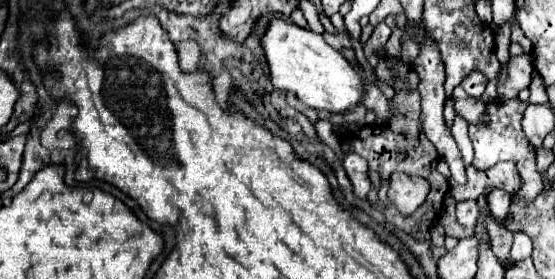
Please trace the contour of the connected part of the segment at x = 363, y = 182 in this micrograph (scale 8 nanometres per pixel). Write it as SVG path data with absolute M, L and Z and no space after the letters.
M347 152L345 154L345 160L343 160L343 166L345 166L345 172L347 172L347 178L351 180L353 184L353 194L357 198L365 198L369 188L371 188L371 182L369 182L369 176L367 176L367 162L355 154L355 152Z

